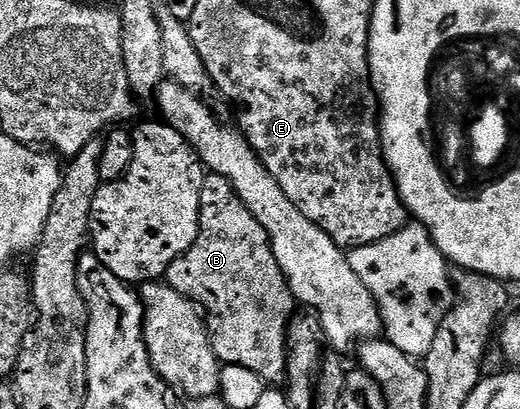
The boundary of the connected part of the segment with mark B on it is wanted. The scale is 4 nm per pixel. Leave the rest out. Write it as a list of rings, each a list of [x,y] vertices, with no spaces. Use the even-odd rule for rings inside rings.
[[[208,172],[202,182],[198,238],[186,254],[170,262],[166,283],[200,305],[221,365],[246,367],[265,382],[283,381],[286,330],[298,301],[274,258],[266,230],[238,198],[234,186],[217,172]]]

